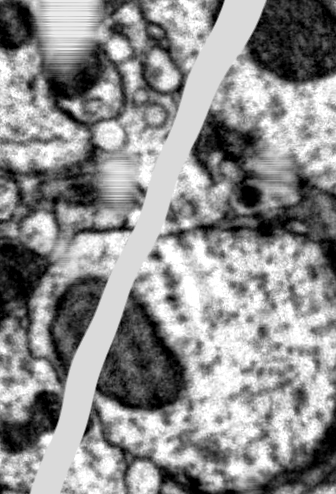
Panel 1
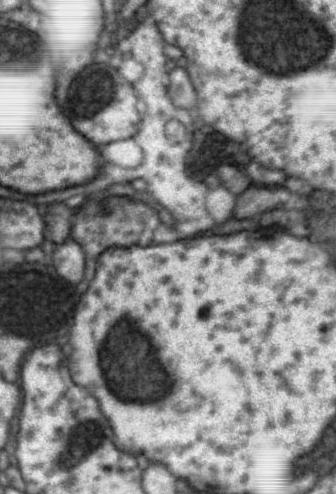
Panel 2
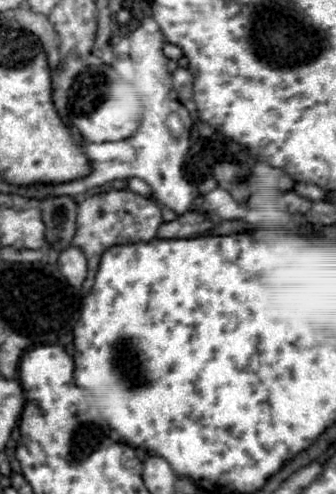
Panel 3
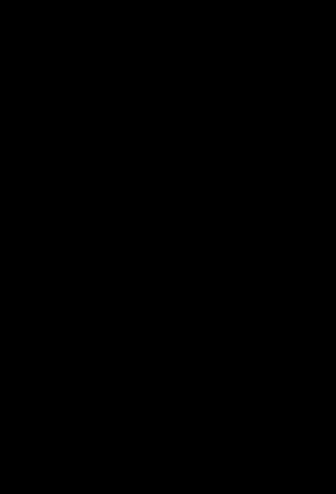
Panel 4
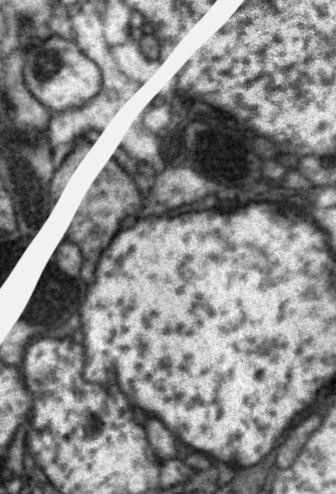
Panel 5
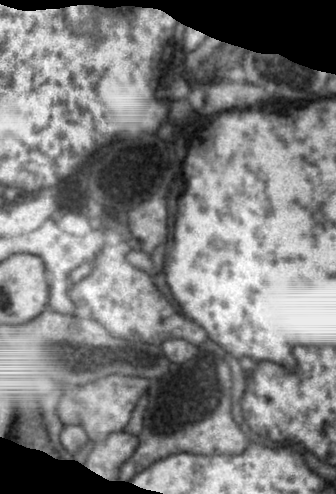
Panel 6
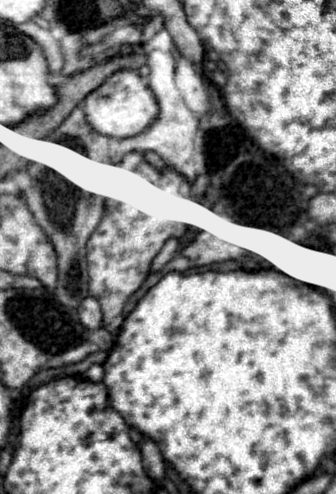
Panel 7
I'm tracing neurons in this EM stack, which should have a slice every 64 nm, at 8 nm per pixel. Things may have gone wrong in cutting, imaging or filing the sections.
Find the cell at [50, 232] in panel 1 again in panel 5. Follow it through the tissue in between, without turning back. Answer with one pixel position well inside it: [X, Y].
[68, 258]

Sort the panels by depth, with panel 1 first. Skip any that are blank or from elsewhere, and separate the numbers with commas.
1, 2, 3, 5, 6, 7

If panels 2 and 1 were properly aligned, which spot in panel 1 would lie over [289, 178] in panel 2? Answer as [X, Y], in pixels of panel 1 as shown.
[292, 175]

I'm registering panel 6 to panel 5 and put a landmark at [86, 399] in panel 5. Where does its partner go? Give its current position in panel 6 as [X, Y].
[311, 384]

